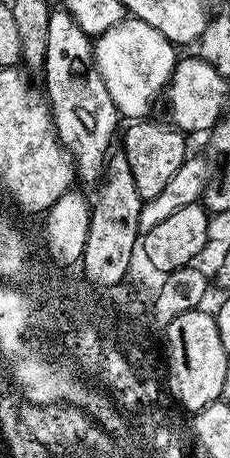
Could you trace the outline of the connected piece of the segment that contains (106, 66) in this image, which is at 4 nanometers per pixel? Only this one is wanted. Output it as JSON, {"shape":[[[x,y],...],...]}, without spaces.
{"shape":[[[136,19],[121,21],[111,31],[93,41],[93,62],[99,75],[105,80],[107,95],[115,103],[118,114],[125,119],[145,119],[149,108],[173,77],[173,69],[179,58],[178,50],[155,27]]]}

